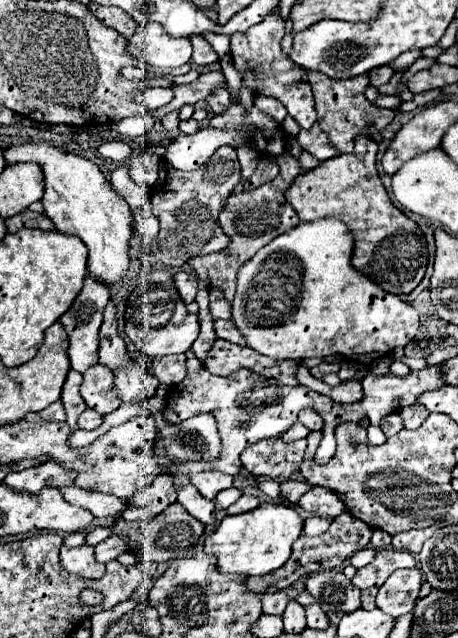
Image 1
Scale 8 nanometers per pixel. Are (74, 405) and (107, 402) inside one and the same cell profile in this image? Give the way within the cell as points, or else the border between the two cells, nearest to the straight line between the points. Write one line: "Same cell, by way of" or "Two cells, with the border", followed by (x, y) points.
Two cells, with the border (82, 374), (83, 382), (80, 386), (80, 394), (83, 398), (83, 401), (85, 401), (85, 403), (88, 405), (88, 408)

